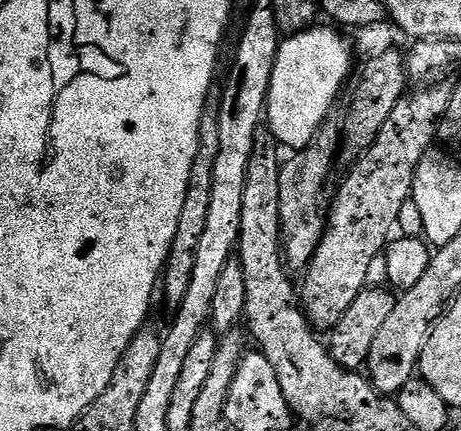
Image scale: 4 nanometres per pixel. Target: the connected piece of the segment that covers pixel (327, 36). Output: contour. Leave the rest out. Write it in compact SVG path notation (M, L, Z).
M314 26L294 36L282 39L281 49L277 52L275 70L271 74L269 103L267 105L267 127L278 142L278 145L289 147L289 150L300 150L308 146L317 136L317 131L330 119L333 103L349 76L349 67L353 64L353 52L349 44L340 36L336 27L320 28Z

